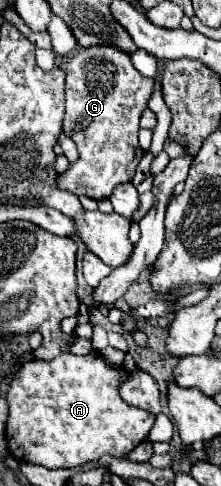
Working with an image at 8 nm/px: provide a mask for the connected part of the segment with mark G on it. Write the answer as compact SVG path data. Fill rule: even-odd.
M89 47L81 49L59 67L67 79L67 103L63 131L75 141L79 161L57 177L57 185L75 195L87 195L101 201L111 195L119 183L129 183L143 157L137 143L139 119L153 93L153 79L139 75L131 63L131 55L117 47Z

